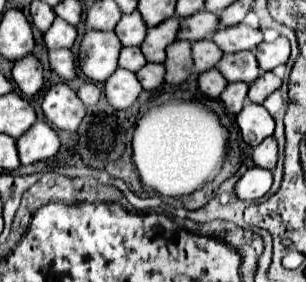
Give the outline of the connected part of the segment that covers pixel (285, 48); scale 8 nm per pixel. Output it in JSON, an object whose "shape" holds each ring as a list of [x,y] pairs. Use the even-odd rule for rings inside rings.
{"shape":[[[280,36],[276,38],[274,42],[262,42],[256,46],[254,50],[254,56],[258,60],[258,66],[262,72],[268,72],[268,70],[274,70],[276,66],[280,64],[286,64],[288,58],[290,58],[290,42],[288,38]]]}

